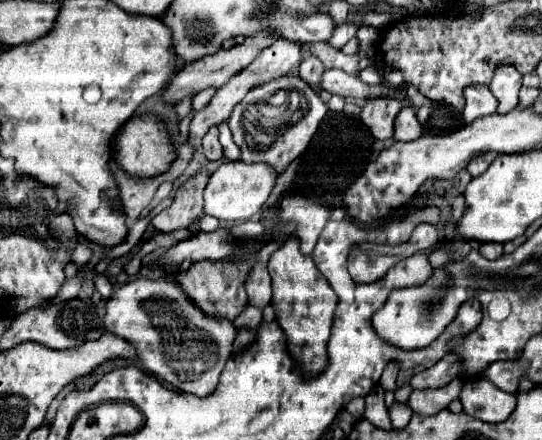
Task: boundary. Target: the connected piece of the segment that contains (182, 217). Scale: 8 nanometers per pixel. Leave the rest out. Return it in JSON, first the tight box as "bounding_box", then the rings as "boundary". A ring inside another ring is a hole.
{"bounding_box":[153,167,209,233],"boundary":[[[201,167],[189,181],[181,183],[175,189],[171,207],[163,209],[163,213],[153,217],[155,229],[169,233],[181,227],[191,227],[195,219],[203,215],[203,189],[209,181],[207,167]]]}

